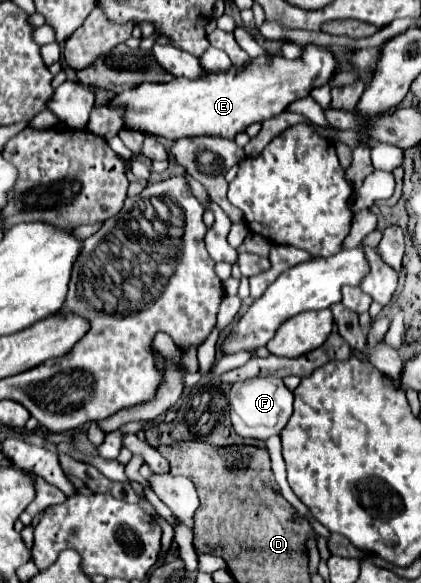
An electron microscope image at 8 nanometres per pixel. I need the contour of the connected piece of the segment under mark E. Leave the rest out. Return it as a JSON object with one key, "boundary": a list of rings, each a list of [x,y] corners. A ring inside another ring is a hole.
{"boundary":[[[307,44],[303,46],[303,52],[297,60],[287,60],[285,56],[257,56],[245,62],[243,66],[233,64],[229,70],[217,70],[207,72],[207,76],[201,76],[197,80],[187,78],[175,78],[167,84],[151,84],[145,82],[133,90],[127,90],[111,100],[115,106],[125,106],[125,126],[127,128],[139,128],[139,132],[149,132],[155,136],[163,136],[167,140],[179,140],[189,136],[223,136],[227,140],[233,140],[237,132],[243,132],[253,122],[265,122],[277,114],[281,114],[291,102],[309,96],[313,88],[321,88],[329,84],[329,80],[339,72],[339,60],[335,54],[323,46]]]}

